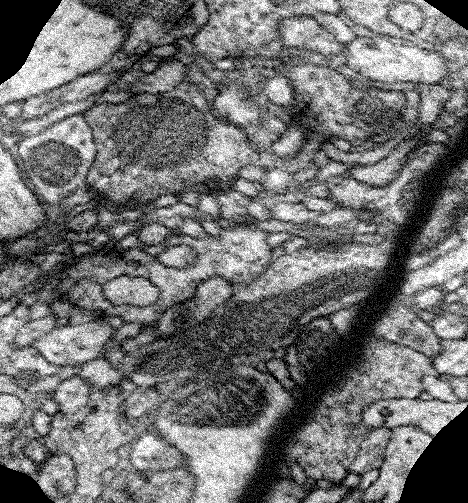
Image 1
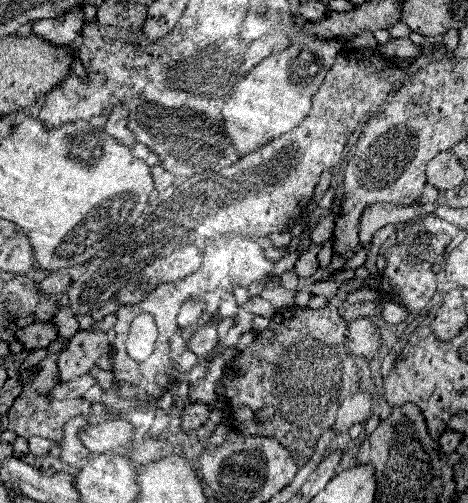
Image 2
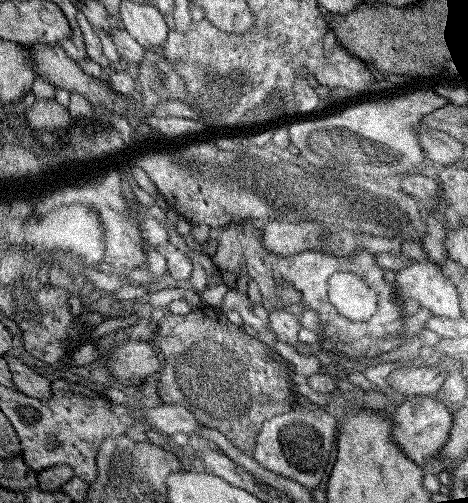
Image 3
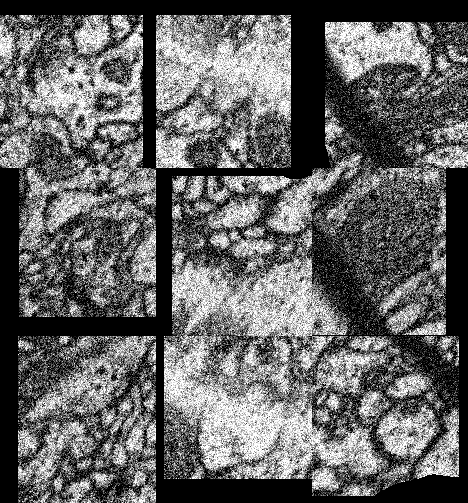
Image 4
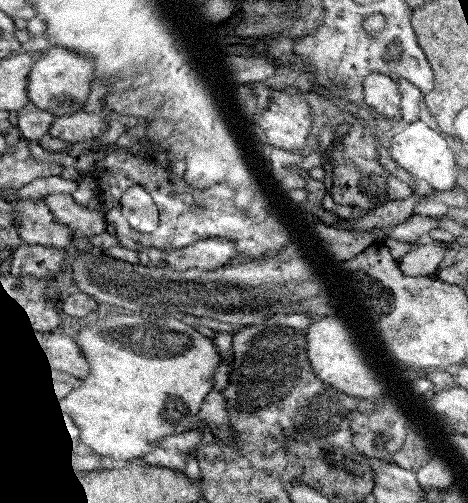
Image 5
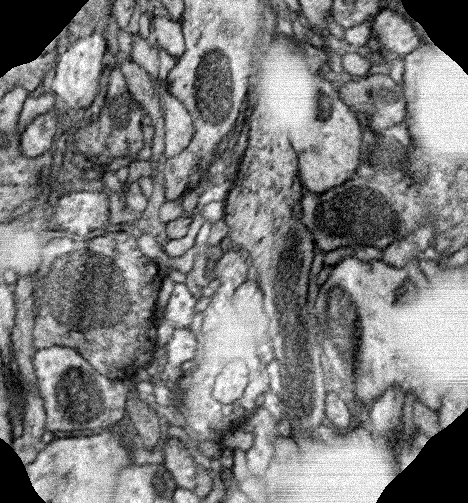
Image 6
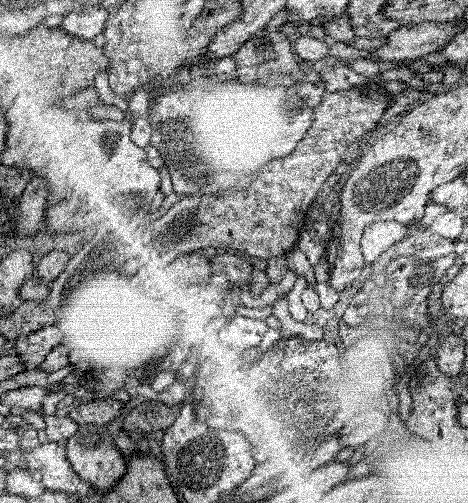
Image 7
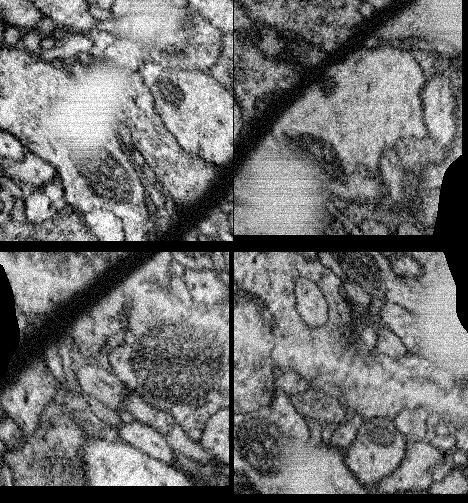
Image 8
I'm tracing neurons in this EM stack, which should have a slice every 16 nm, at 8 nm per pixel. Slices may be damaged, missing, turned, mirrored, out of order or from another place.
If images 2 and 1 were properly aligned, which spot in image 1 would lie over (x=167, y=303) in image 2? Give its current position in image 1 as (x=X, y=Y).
(x=177, y=280)

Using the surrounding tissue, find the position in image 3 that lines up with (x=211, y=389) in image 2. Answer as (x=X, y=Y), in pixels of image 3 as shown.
(x=297, y=366)

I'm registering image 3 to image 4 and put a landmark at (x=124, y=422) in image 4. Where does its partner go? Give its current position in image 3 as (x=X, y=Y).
(x=188, y=245)

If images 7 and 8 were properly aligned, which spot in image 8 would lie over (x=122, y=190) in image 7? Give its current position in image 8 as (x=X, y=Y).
(x=311, y=133)

